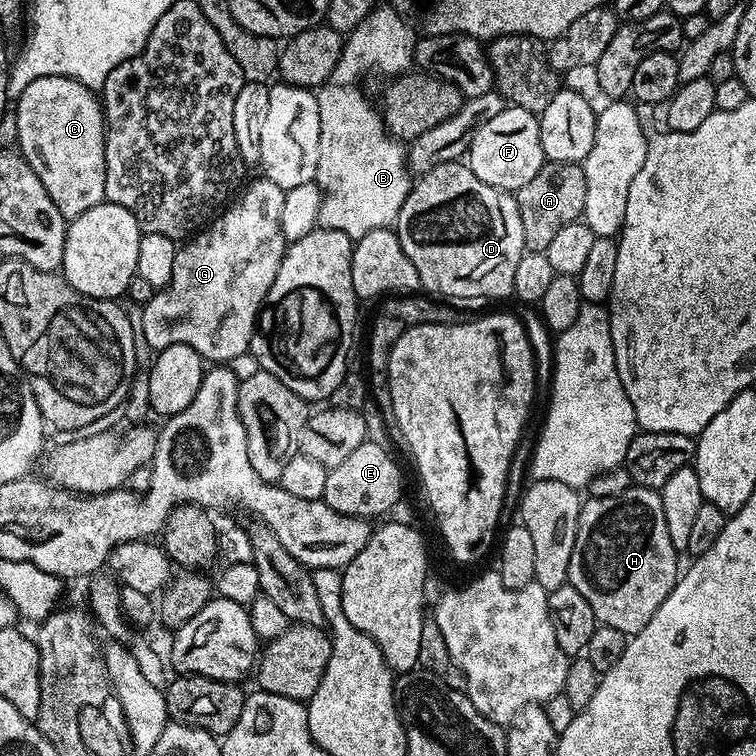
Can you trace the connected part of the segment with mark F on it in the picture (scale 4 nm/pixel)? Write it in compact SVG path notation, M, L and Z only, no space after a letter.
M505 106L502 114L494 114L494 118L484 121L471 133L466 163L471 172L486 182L486 186L515 194L546 163L537 113Z

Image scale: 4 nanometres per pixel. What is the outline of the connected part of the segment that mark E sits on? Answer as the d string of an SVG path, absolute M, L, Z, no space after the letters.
M365 440L362 446L358 446L358 450L352 451L343 462L338 462L338 466L328 469L322 499L331 508L338 510L338 514L373 518L372 516L380 516L383 512L390 511L400 500L400 468L396 465L395 458L382 445L375 444L374 440Z

